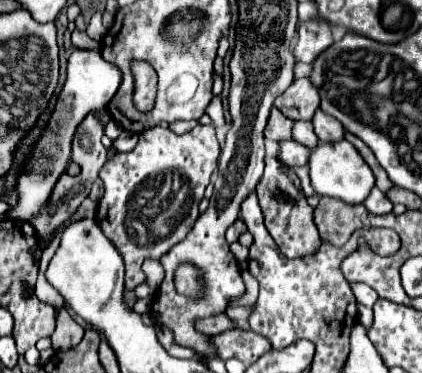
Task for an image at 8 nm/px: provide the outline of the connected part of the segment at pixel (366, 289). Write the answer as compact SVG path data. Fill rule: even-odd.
M350 284L350 286L352 286L352 290L354 290L354 294L356 294L356 300L358 300L360 304L364 304L364 306L368 306L368 308L372 308L372 306L376 304L378 294L376 294L370 286L364 286L364 284Z

